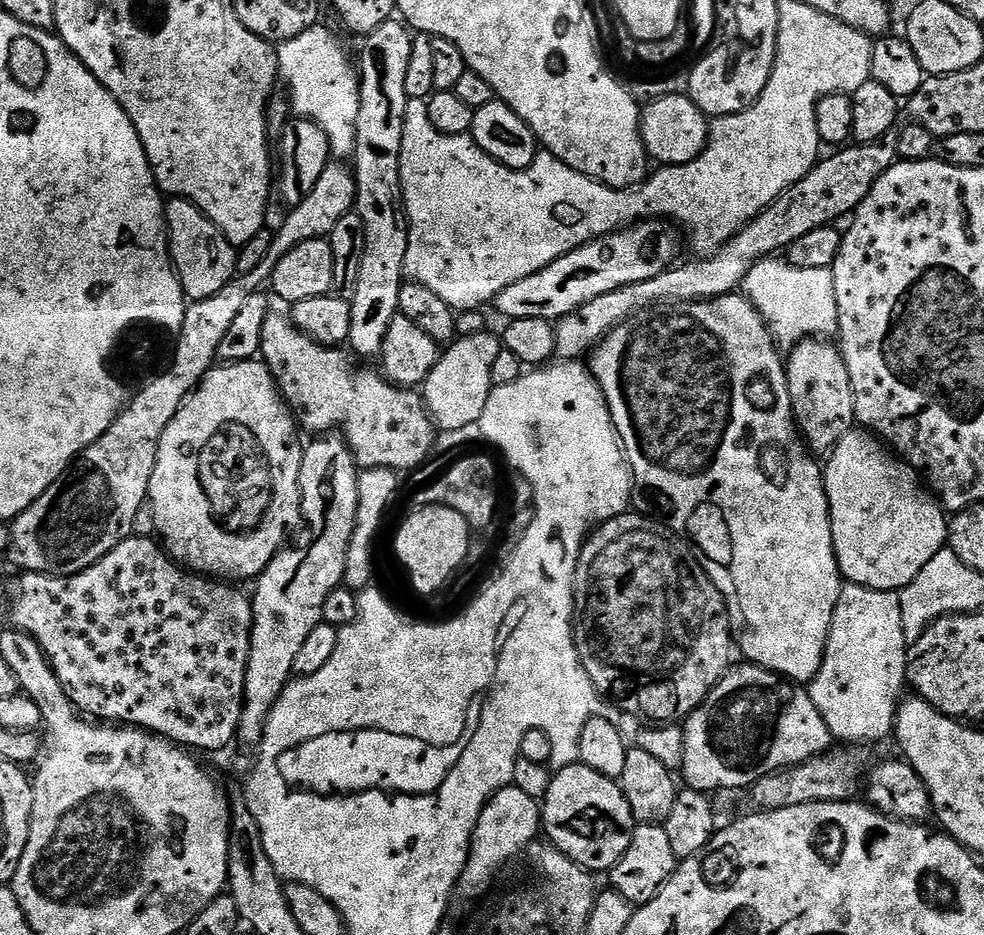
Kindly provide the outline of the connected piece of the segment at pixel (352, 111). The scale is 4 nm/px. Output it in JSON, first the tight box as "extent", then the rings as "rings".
{"extent":[276,26,360,158],"rings":[[[317,26],[314,28],[306,29],[302,34],[298,34],[294,38],[283,41],[279,45],[278,51],[276,53],[278,62],[280,63],[280,76],[283,79],[288,79],[288,93],[286,93],[286,99],[290,105],[291,111],[295,113],[297,117],[313,120],[318,126],[322,126],[322,130],[328,135],[328,141],[330,142],[330,150],[332,151],[332,156],[336,158],[348,158],[353,155],[356,151],[356,123],[358,122],[358,110],[360,109],[360,98],[359,95],[352,94],[352,96],[347,96],[346,93],[340,92],[340,68],[344,68],[348,64],[348,56],[344,53],[344,48],[340,45],[340,40],[331,32],[328,28],[323,28],[323,26]]]}

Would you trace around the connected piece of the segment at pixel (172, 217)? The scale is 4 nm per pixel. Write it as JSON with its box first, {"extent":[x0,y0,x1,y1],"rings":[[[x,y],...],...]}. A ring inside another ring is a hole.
{"extent":[164,198,237,301],"rings":[[[183,198],[169,199],[164,206],[164,223],[172,266],[189,301],[210,298],[234,279],[237,249],[194,202]]]}

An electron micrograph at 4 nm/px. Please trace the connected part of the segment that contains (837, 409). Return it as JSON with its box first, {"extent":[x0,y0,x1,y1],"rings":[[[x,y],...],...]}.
{"extent":[786,338,856,453],"rings":[[[809,338],[801,340],[791,349],[792,357],[787,357],[786,371],[788,374],[788,389],[792,399],[792,414],[796,418],[796,427],[804,437],[813,453],[831,453],[837,442],[848,432],[853,431],[856,424],[856,403],[854,390],[850,382],[850,374],[846,370],[846,362],[841,356],[839,347],[824,338]]]}

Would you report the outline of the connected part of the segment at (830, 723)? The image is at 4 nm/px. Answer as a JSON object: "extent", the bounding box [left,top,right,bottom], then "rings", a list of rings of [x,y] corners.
{"extent":[808,583,910,741],"rings":[[[850,583],[841,587],[838,606],[832,614],[832,625],[822,666],[808,686],[814,706],[818,706],[826,726],[837,741],[884,740],[887,736],[889,739],[893,735],[896,709],[900,707],[901,697],[905,695],[903,692],[908,678],[909,647],[910,637],[902,626],[899,592],[870,590],[866,586]]]}

